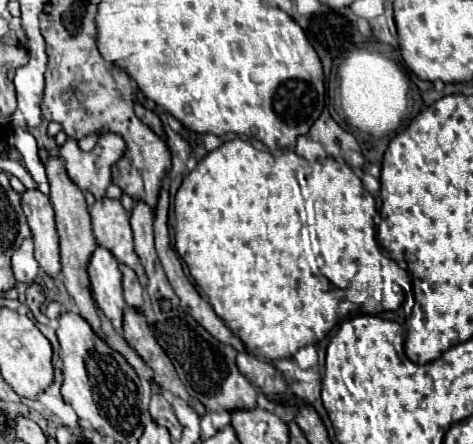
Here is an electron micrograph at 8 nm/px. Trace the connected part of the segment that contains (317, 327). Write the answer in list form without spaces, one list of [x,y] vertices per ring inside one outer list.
[[[233,138],[225,144],[221,144],[217,150],[209,152],[193,172],[189,172],[181,184],[181,188],[175,194],[175,250],[189,266],[189,272],[193,280],[199,284],[199,288],[207,294],[209,304],[217,312],[217,316],[231,328],[235,336],[241,338],[245,344],[245,350],[263,358],[263,360],[279,360],[279,358],[291,358],[299,348],[307,344],[321,342],[335,324],[343,320],[343,316],[353,314],[379,314],[385,310],[402,309],[406,316],[412,312],[415,304],[412,292],[411,279],[405,270],[401,270],[391,258],[387,258],[375,236],[375,200],[373,196],[363,188],[359,176],[347,166],[339,164],[333,158],[325,158],[315,162],[308,162],[293,151],[275,158],[270,152],[258,150],[247,140]]]

